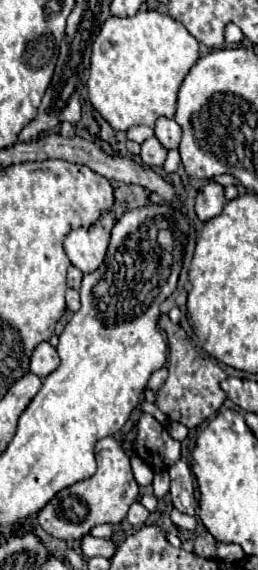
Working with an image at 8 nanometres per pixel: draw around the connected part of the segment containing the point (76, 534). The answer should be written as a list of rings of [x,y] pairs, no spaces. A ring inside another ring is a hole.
[[[104,437],[96,443],[96,463],[98,471],[84,481],[78,481],[62,491],[58,491],[38,513],[36,519],[40,527],[62,541],[78,541],[86,533],[90,533],[92,527],[102,523],[120,525],[122,519],[126,519],[130,505],[138,499],[138,483],[132,477],[130,459],[124,453],[122,445],[114,437]]]

